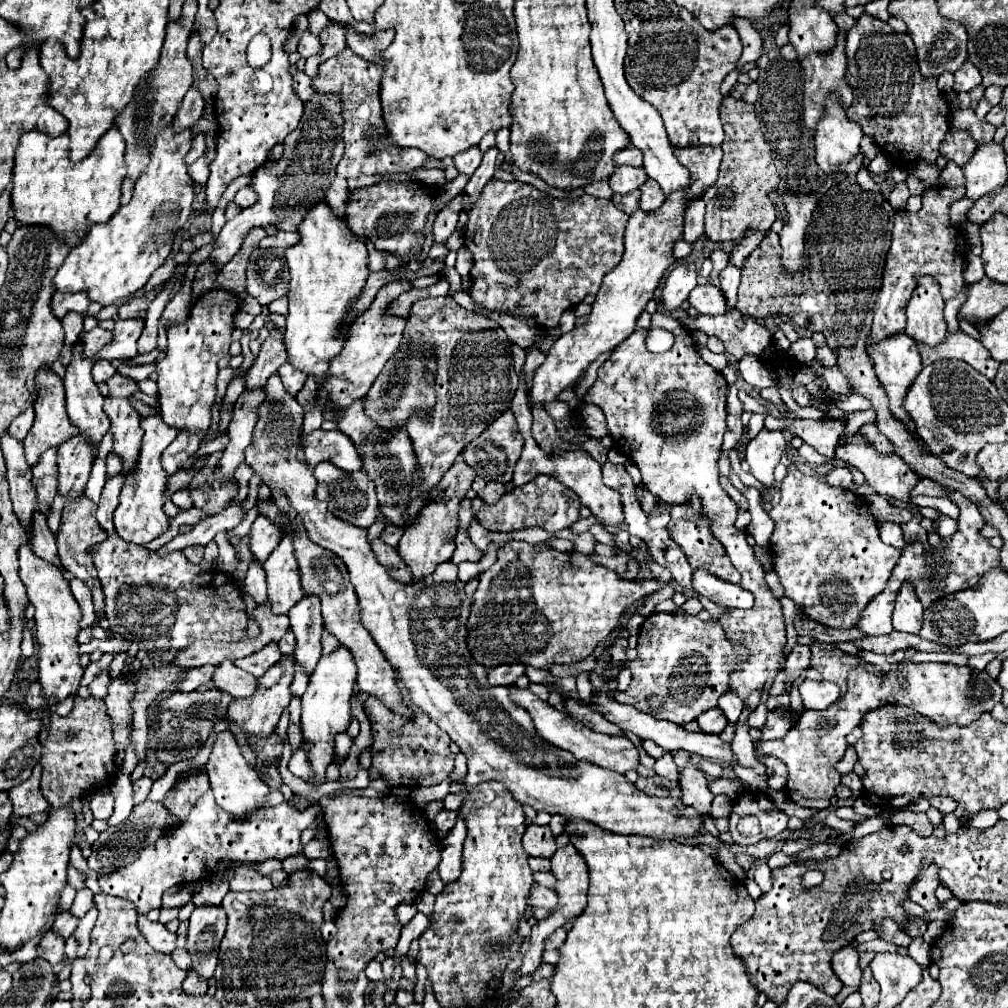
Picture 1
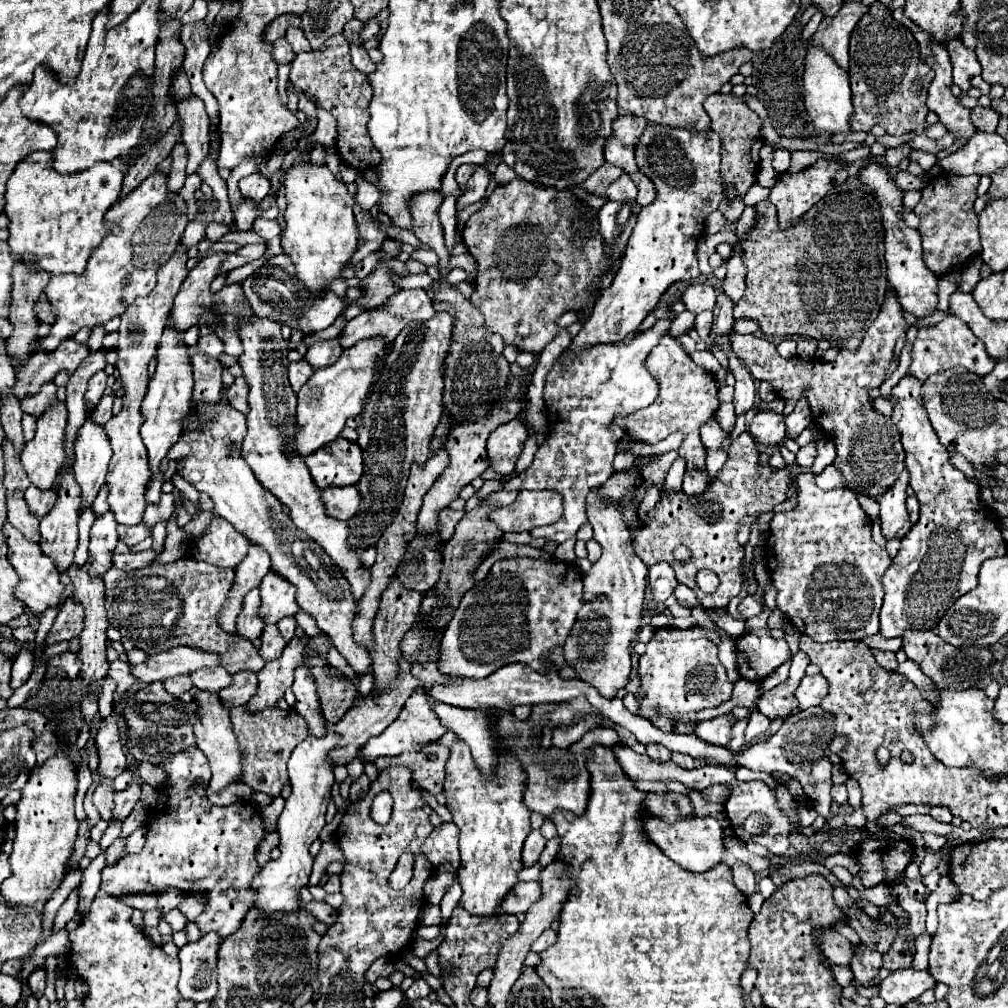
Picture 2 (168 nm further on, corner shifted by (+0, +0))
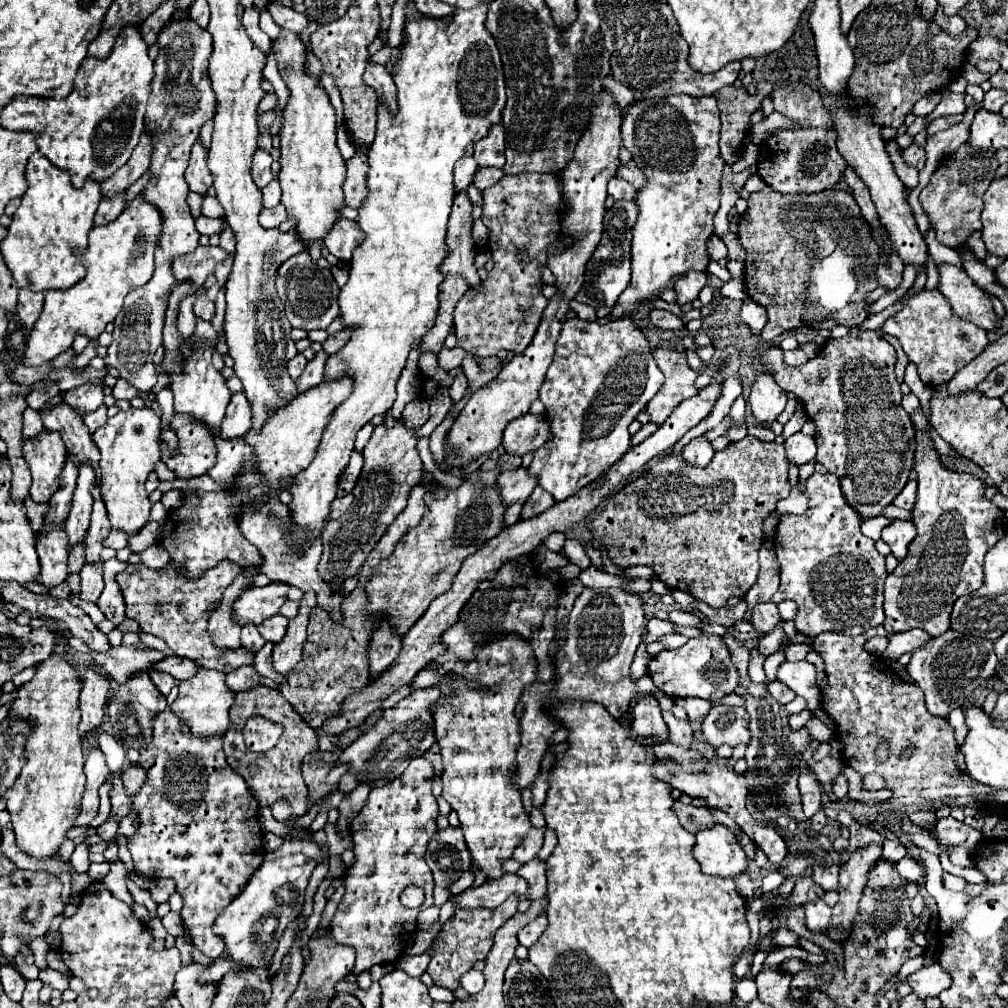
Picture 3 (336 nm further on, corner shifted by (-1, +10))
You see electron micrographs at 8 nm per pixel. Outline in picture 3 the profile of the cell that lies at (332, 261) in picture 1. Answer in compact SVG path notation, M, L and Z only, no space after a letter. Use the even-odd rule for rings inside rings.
M285 33L273 41L273 55L277 59L279 73L289 89L289 101L283 109L281 129L281 171L277 175L281 183L281 203L287 209L289 219L297 221L297 235L311 245L325 237L337 223L337 211L343 207L343 183L345 183L345 159L339 153L335 139L335 109L329 101L321 81L305 73L307 47L299 33Z

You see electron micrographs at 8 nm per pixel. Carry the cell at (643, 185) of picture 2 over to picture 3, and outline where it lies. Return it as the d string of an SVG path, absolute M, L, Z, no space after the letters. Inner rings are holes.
M629 161L629 163L619 165L619 169L617 169L617 177L629 181L635 189L641 189L643 183L645 183L645 175L643 175L641 169L635 165L635 161Z

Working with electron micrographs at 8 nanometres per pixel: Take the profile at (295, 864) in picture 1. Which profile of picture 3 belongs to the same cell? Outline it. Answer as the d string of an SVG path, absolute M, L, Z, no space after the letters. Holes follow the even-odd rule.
M303 853L279 857L273 861L263 861L263 865L249 879L243 893L235 897L225 907L225 911L217 917L217 923L213 925L213 933L217 933L223 939L225 949L217 959L213 959L213 963L205 969L205 973L201 973L199 981L219 987L221 979L229 971L255 969L255 967L267 969L273 963L273 955L277 951L279 939L283 937L287 925L303 909L305 889L313 869L315 869L315 861L305 857Z

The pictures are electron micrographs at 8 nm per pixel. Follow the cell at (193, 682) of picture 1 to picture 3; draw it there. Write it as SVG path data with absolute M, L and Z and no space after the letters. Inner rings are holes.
M149 673L149 677L151 677L151 681L153 681L153 685L159 689L159 691L163 691L163 695L167 697L169 695L169 691L173 689L173 685L175 685L175 679L171 677L171 675L167 675L167 673Z

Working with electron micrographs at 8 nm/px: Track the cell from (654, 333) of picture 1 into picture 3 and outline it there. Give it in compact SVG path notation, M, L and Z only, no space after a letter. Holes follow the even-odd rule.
M567 319L563 323L561 337L557 341L555 359L547 371L545 383L539 389L539 399L545 405L545 413L549 413L553 439L535 451L529 471L539 475L539 487L549 491L555 501L565 501L575 495L579 489L595 481L601 471L609 469L629 447L631 435L627 427L635 417L645 409L645 405L653 399L653 395L663 385L663 373L657 367L651 347L631 319L621 319L613 323L599 325L583 321L583 319Z

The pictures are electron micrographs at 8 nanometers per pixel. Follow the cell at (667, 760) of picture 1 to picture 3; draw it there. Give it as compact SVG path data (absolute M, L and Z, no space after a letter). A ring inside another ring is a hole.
M639 693L637 703L633 707L633 731L643 735L643 737L651 737L655 735L657 741L667 741L667 723L661 717L661 707L657 703L657 699L649 693Z

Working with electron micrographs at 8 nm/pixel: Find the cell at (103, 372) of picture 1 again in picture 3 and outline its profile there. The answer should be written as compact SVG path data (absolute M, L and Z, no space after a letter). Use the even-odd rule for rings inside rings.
M81 385L63 395L63 401L79 415L91 413L103 405L103 387L101 385Z

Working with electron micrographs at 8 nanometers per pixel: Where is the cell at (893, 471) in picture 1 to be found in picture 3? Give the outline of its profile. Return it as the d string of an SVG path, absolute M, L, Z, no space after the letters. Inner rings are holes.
M893 519L893 523L885 527L881 535L881 539L891 547L891 553L895 555L897 561L905 559L909 541L913 541L913 537L915 537L915 525L911 521L901 519Z

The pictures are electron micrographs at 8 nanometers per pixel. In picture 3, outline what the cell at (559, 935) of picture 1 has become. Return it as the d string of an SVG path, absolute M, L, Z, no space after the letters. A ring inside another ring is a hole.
M539 915L535 921L531 921L529 925L525 925L525 929L521 929L521 933L517 933L517 939L523 947L531 947L545 931L547 927L547 917Z

